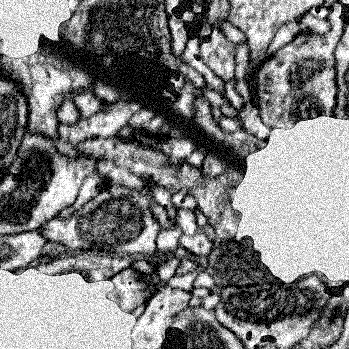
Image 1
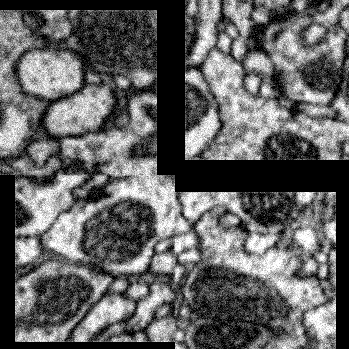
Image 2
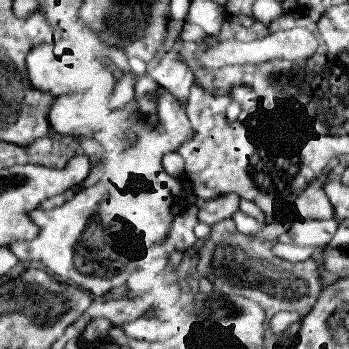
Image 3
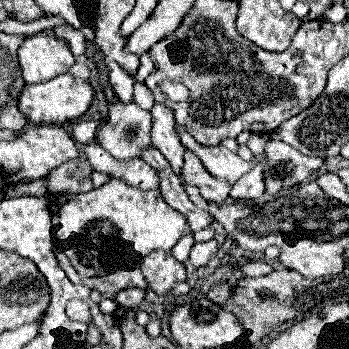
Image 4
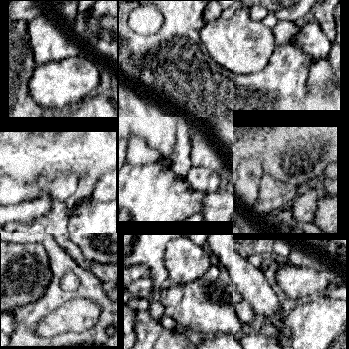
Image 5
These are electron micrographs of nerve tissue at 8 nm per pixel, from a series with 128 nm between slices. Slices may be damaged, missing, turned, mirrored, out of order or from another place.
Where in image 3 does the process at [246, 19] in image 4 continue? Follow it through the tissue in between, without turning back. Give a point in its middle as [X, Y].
[266, 10]

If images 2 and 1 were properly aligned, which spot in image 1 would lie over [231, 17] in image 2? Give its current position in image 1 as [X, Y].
[208, 54]

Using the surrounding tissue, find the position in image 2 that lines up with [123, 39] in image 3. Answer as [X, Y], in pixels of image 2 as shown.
[109, 56]

